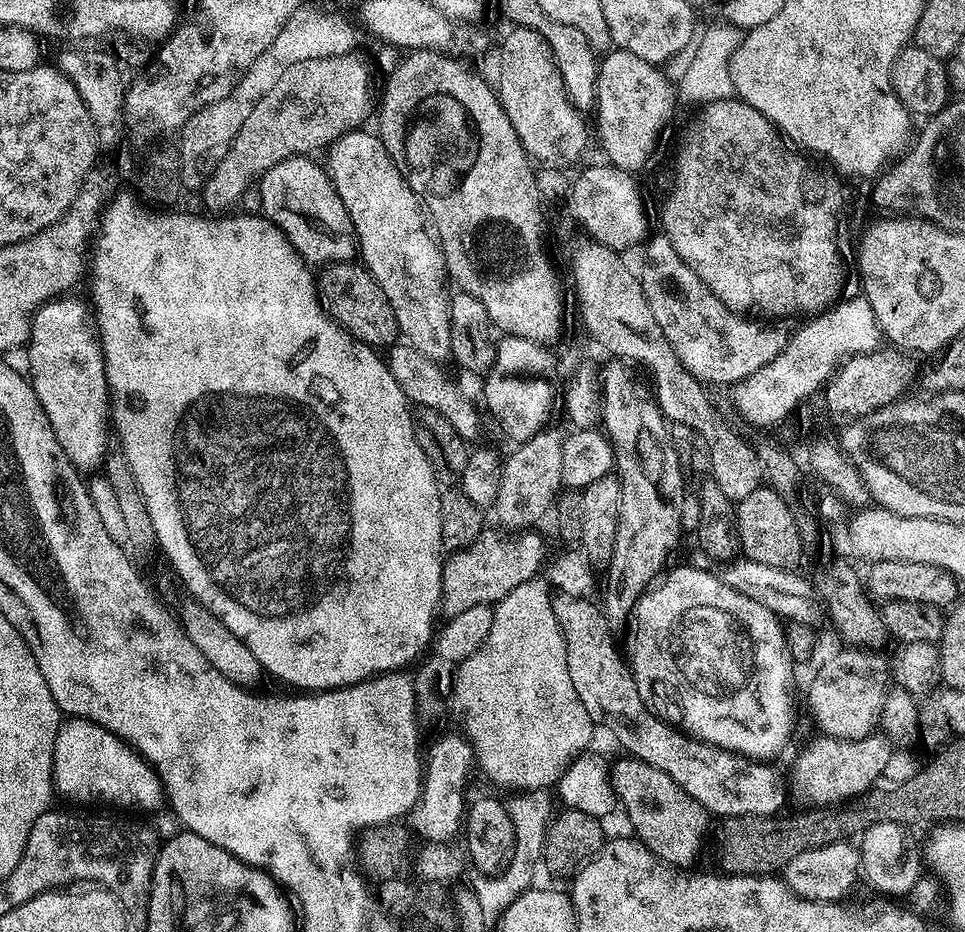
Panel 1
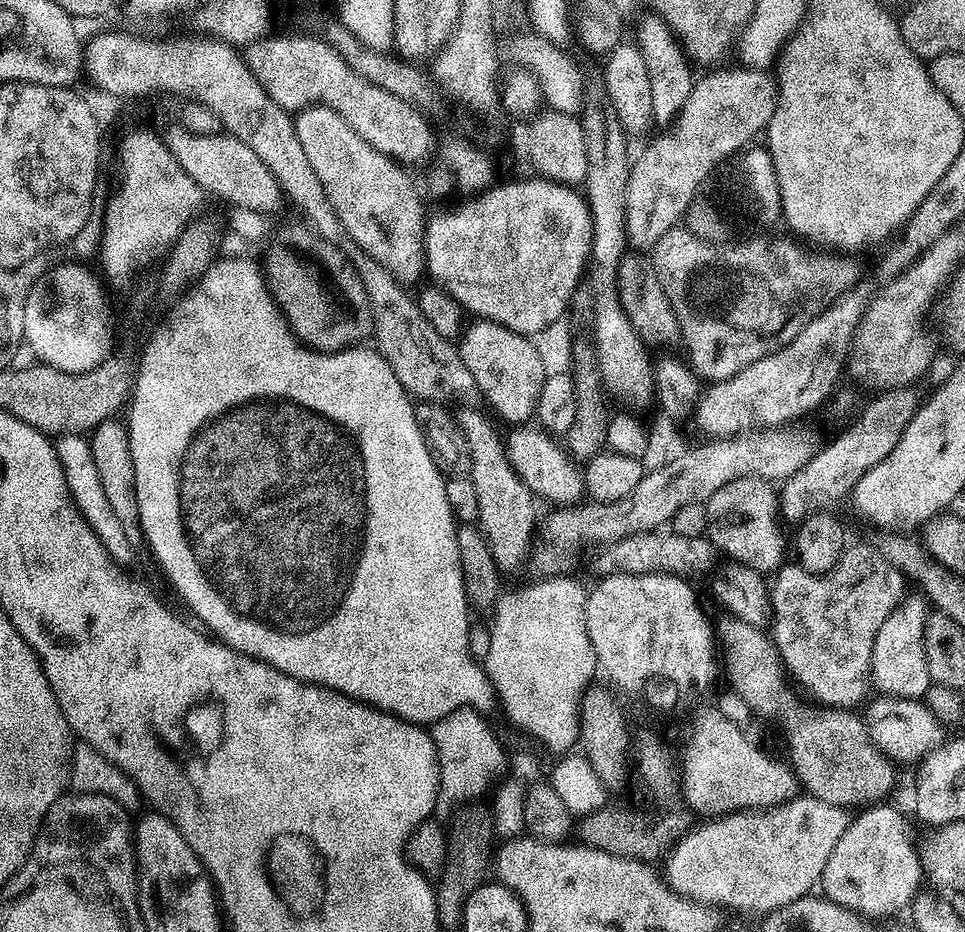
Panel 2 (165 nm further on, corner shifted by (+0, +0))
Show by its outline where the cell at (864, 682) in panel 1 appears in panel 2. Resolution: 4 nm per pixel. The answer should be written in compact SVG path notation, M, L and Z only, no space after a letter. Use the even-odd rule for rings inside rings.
M905 595L898 607L878 626L876 641L872 644L870 684L888 698L897 700L920 700L927 694L932 684L926 670L924 653L924 622L930 611L930 605L923 595Z

